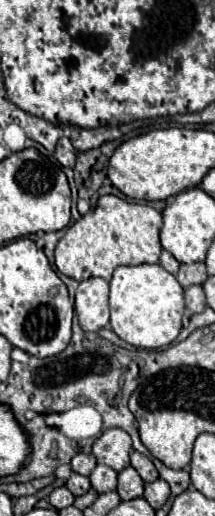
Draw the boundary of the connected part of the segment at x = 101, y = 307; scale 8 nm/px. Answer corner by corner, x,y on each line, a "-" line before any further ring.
98,277
80,281
74,311
80,327
90,333
106,327
110,319
109,283

